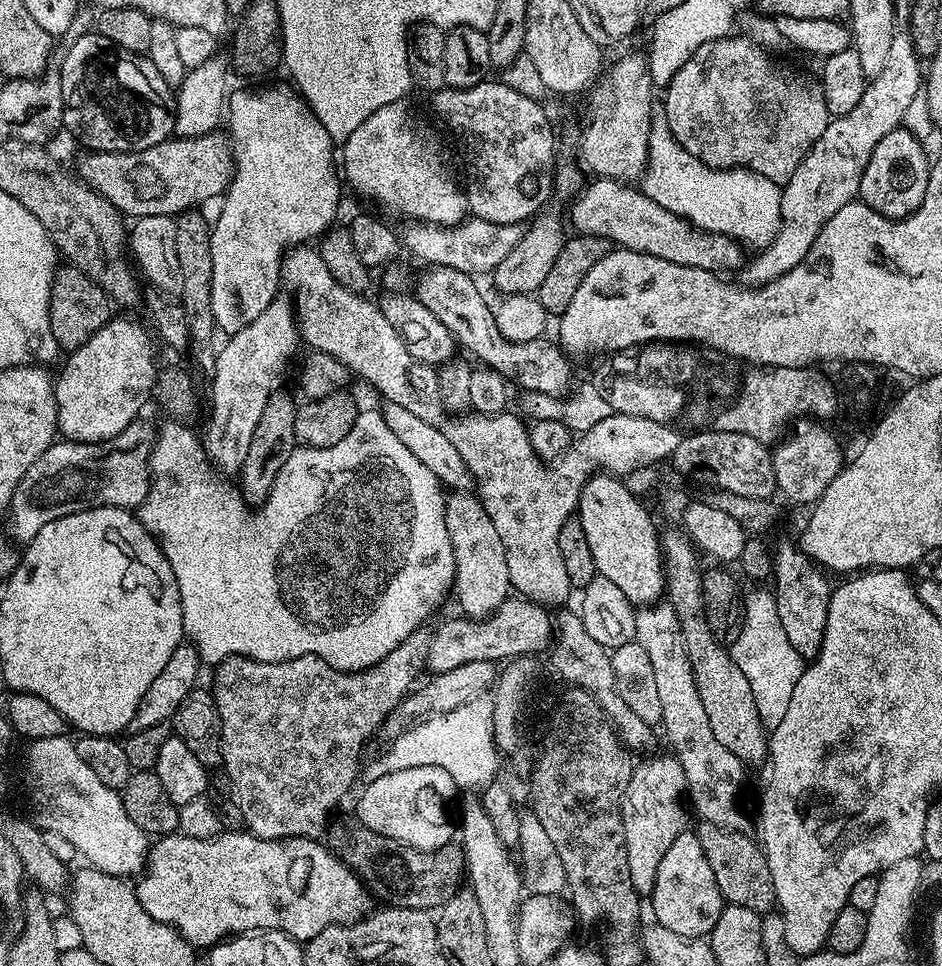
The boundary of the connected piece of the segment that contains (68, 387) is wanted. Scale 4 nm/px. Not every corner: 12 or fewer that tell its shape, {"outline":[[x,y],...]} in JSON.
{"outline":[[109,319],[61,363],[59,435],[101,444],[153,399],[136,320]]}

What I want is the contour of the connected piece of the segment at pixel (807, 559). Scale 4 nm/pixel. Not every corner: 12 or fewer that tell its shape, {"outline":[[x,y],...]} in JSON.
{"outline":[[795,543],[774,548],[771,579],[790,646],[815,660],[833,589]]}

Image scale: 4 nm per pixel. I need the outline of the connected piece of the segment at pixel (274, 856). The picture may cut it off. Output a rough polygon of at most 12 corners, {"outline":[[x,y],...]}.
{"outline":[[173,834],[142,910],[197,950],[374,908],[319,839]]}

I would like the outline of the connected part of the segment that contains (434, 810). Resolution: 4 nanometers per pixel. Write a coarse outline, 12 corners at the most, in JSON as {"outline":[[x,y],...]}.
{"outline":[[438,766],[364,786],[355,815],[424,852],[453,843],[458,787]]}

